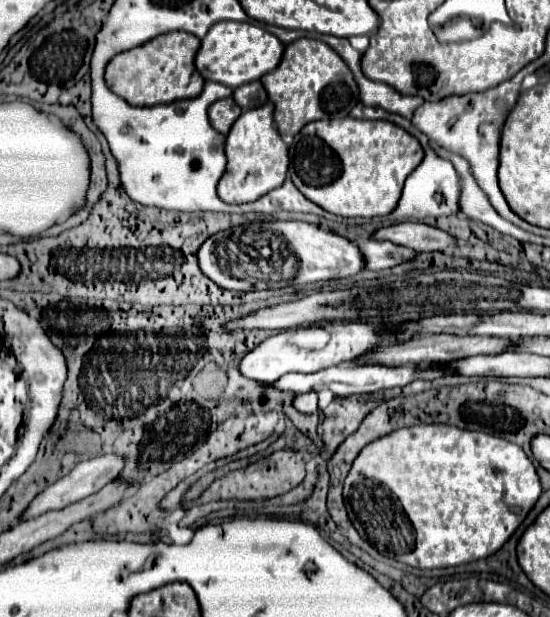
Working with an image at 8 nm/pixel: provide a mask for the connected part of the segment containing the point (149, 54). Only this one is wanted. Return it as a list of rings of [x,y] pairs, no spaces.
[[[167,32],[133,50],[117,54],[105,68],[105,82],[111,92],[127,100],[131,106],[155,106],[183,98],[195,98],[203,90],[203,76],[197,72],[193,60],[199,38],[189,32]]]

